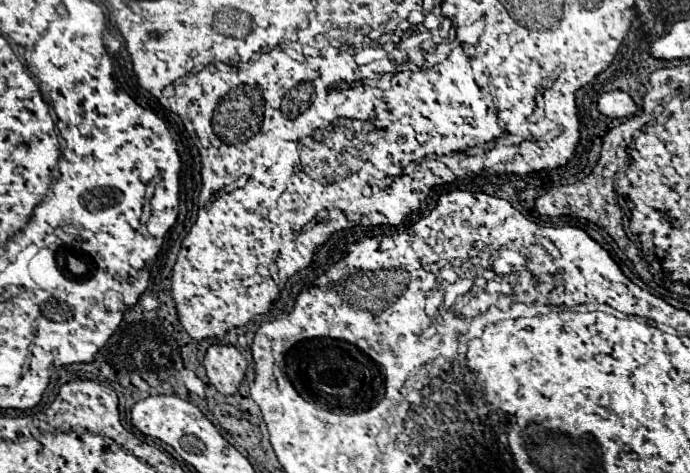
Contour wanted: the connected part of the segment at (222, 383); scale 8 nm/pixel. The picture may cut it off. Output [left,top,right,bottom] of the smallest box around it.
[204,344,246,394]

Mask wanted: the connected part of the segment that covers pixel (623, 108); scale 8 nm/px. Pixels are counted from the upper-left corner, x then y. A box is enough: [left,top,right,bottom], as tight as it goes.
[598,90,636,118]

